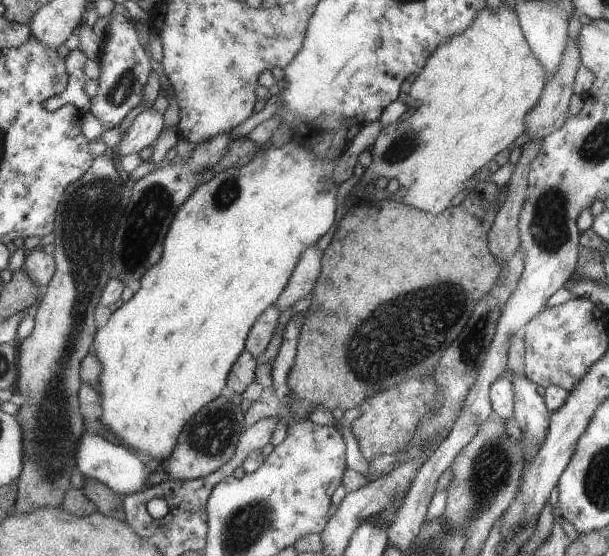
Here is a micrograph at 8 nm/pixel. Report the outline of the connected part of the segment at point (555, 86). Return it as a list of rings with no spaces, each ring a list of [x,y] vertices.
[[[570,39],[556,74],[545,81],[537,104],[528,112],[524,130],[528,132],[528,141],[545,137],[564,124],[569,116],[568,100],[573,93],[575,72],[580,67],[577,43]]]

